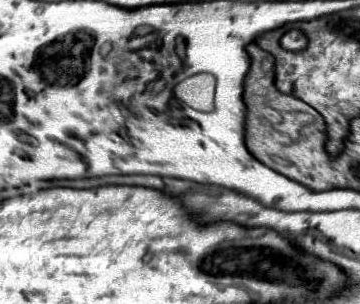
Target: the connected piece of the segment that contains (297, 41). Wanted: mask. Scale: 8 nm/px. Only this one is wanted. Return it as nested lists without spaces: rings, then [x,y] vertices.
[[[299,30],[287,32],[287,34],[283,36],[283,40],[281,40],[281,46],[291,48],[291,50],[299,50],[299,48],[303,48],[305,44],[307,44],[307,40],[305,40],[305,36],[303,36]]]

